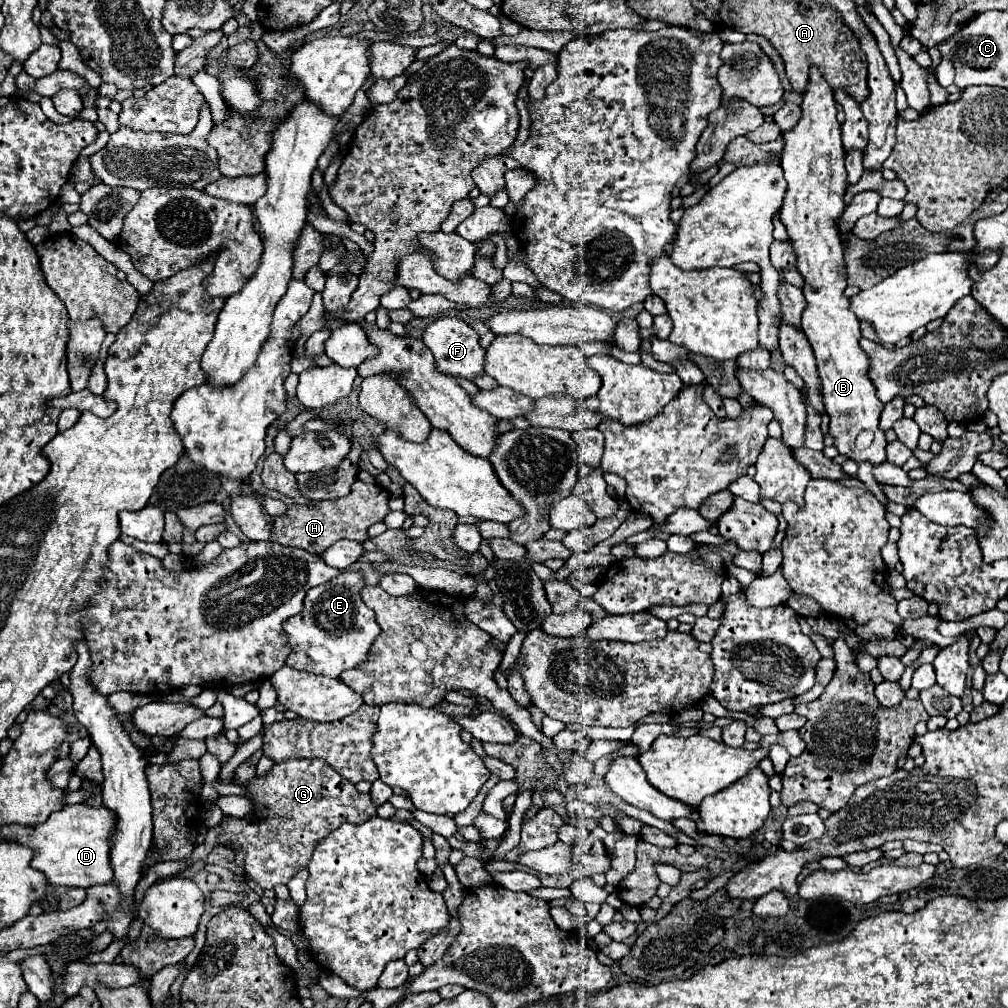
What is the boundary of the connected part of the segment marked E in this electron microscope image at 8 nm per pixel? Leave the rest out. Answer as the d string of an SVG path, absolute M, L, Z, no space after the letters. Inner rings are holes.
M343 571L335 579L307 591L303 611L283 623L293 649L287 659L289 667L315 675L339 677L345 669L359 667L367 661L369 649L381 633L381 627L361 601L359 591L363 585L361 573Z

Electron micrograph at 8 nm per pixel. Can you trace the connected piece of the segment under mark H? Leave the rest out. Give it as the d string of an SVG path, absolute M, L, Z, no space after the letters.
M357 479L347 497L341 497L335 501L319 501L315 503L315 507L291 505L287 509L287 515L273 519L273 541L281 545L299 547L309 553L323 553L339 539L365 541L369 525L383 521L383 517L389 513L387 501L389 501L387 489L383 489L377 483L367 485Z

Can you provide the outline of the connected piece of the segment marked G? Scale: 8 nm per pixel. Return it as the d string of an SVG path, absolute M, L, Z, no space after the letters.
M289 759L275 763L269 773L243 783L253 803L253 813L237 819L225 815L217 845L245 853L245 875L235 877L237 883L253 881L261 889L287 885L297 867L307 867L315 845L335 831L341 823L365 823L377 815L377 805L369 793L359 793L353 783L345 781L323 759Z

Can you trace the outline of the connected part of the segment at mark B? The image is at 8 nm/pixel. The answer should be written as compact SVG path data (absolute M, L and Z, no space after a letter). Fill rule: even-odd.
M817 65L809 69L809 83L801 103L801 119L793 129L783 131L781 137L781 165L787 181L787 195L779 219L787 229L789 243L797 255L797 269L805 279L803 295L807 299L807 307L801 315L801 329L805 331L817 359L823 401L831 419L829 435L841 455L855 463L869 461L875 467L887 461L887 441L885 433L879 429L883 403L877 399L875 387L869 379L869 357L859 345L859 319L849 309L849 299L843 293L847 281L837 221L845 209L845 149L841 143L841 125L837 121L833 89L827 85Z

